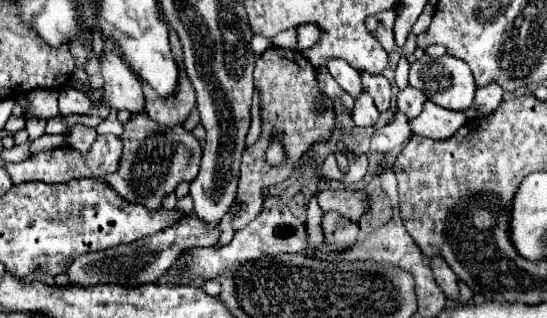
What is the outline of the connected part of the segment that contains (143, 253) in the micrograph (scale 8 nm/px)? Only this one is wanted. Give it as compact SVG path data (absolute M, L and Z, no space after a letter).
M197 216L185 218L179 224L145 236L141 240L135 240L131 244L123 244L123 246L115 246L109 250L101 250L101 252L93 252L87 256L79 256L73 260L71 268L69 268L69 280L73 286L91 286L91 284L125 284L125 286L137 286L137 284L149 284L159 280L167 268L173 264L173 260L189 248L197 248L197 246L211 246L211 242L219 242L219 224L217 226L209 226L207 222L199 220Z

